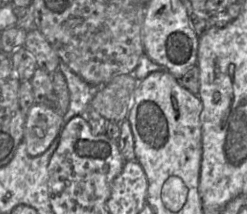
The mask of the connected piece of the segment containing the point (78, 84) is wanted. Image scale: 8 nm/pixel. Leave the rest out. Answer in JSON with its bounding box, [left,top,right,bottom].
[58,61,102,125]

